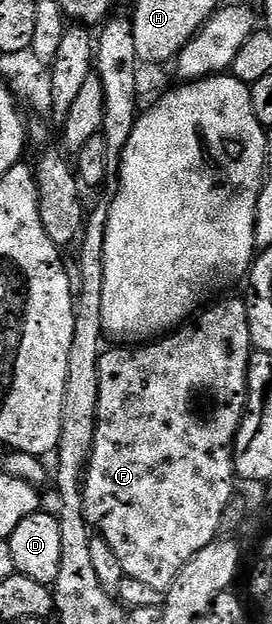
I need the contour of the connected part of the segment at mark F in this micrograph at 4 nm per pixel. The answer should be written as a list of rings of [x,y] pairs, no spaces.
[[[222,301],[219,305],[211,304],[205,311],[199,312],[189,323],[177,331],[153,342],[143,343],[137,347],[110,347],[98,360],[100,371],[100,403],[98,404],[98,422],[90,463],[86,466],[84,484],[82,486],[82,510],[86,520],[112,547],[120,567],[124,567],[127,577],[148,583],[148,587],[156,587],[160,591],[169,589],[171,583],[180,575],[180,571],[190,562],[192,555],[208,543],[216,540],[220,533],[220,515],[224,515],[224,507],[236,496],[234,481],[234,440],[246,413],[246,392],[248,391],[248,371],[250,370],[250,320],[246,310],[247,302]]]

